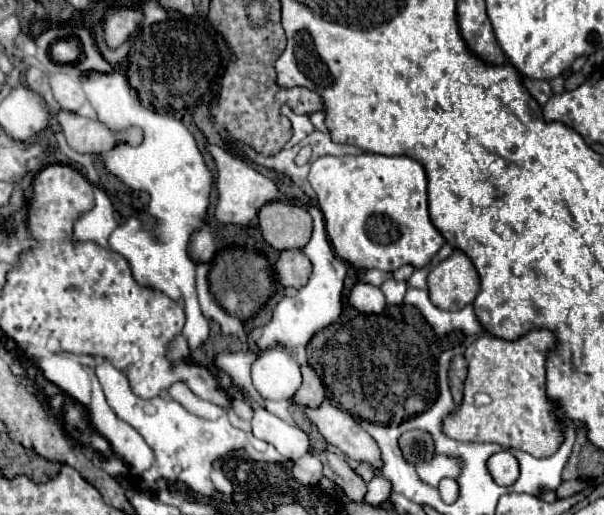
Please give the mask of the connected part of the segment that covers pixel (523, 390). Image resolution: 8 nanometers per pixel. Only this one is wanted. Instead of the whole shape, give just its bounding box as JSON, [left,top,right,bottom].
[443,329,563,459]

